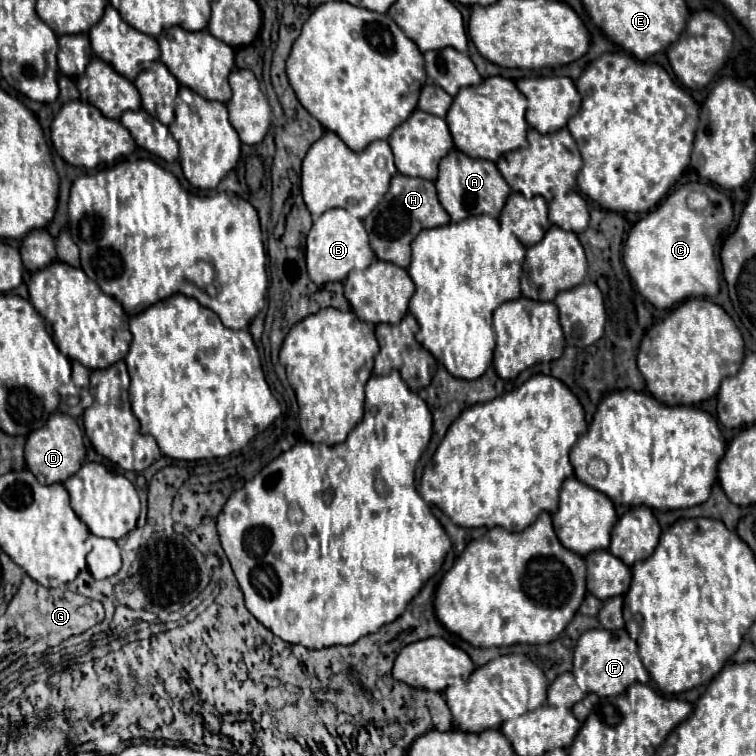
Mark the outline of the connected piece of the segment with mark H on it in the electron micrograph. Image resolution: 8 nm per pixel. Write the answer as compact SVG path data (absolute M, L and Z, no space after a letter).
M396 173L392 177L384 201L364 219L366 231L370 235L370 247L374 249L376 257L396 265L410 263L410 245L414 237L422 231L422 227L440 227L444 223L450 223L450 215L440 205L434 183L428 179L408 177L402 173Z

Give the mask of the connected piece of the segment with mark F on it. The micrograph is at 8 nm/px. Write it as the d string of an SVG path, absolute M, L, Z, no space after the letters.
M590 629L576 643L572 673L576 677L576 683L588 693L596 693L600 697L618 695L620 691L626 691L634 681L646 681L646 677L640 675L640 669L642 661L638 657L636 641L630 639L626 629Z

